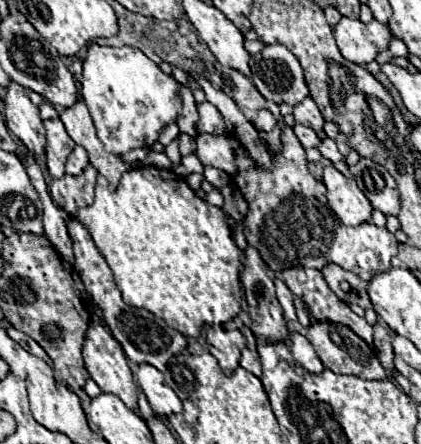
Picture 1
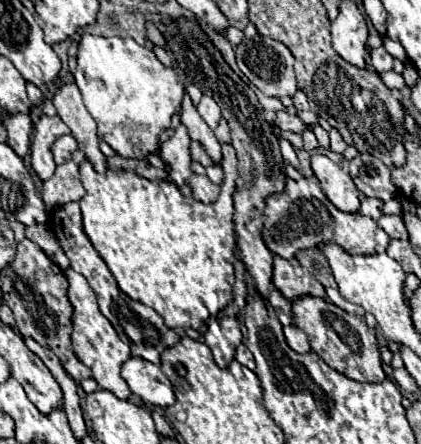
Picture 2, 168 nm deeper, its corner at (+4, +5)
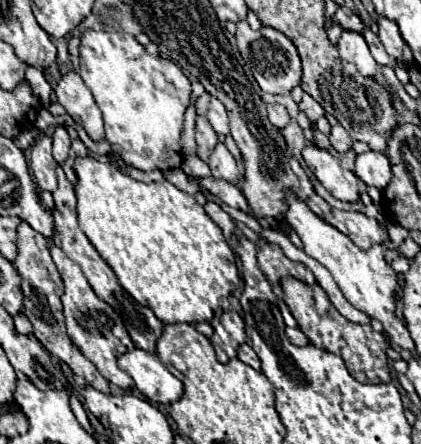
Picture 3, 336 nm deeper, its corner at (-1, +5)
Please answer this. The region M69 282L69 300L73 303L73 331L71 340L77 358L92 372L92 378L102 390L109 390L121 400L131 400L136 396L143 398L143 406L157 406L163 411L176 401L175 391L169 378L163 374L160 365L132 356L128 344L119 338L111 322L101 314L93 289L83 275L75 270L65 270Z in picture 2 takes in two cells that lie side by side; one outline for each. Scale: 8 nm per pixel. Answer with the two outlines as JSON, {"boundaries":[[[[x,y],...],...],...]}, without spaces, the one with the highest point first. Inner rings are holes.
{"boundaries":[[[[70,267],[65,270],[65,275],[69,282],[69,300],[74,308],[71,340],[77,358],[91,370],[92,378],[99,384],[100,389],[109,390],[121,400],[131,400],[133,398],[131,389],[121,374],[124,362],[132,356],[128,344],[119,338],[111,322],[101,314],[97,298],[87,283],[87,279]]],[[[131,356],[121,367],[123,380],[127,382],[133,397],[141,396],[143,406],[157,406],[163,411],[176,401],[175,391],[160,365]]]]}

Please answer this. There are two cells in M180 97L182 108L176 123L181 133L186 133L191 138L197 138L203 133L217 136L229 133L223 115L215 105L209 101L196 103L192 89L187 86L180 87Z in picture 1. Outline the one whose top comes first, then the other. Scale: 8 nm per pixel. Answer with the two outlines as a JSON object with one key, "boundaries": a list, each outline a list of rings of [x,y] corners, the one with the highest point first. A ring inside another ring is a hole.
{"boundaries":[[[[181,86],[180,97],[182,100],[182,108],[180,108],[176,123],[181,133],[186,133],[191,138],[197,138],[199,136],[196,126],[199,120],[198,103],[193,99],[192,89],[187,86]]],[[[204,101],[197,104],[199,120],[196,124],[199,134],[207,133],[211,135],[225,135],[228,134],[227,126],[223,115],[215,105]]]]}

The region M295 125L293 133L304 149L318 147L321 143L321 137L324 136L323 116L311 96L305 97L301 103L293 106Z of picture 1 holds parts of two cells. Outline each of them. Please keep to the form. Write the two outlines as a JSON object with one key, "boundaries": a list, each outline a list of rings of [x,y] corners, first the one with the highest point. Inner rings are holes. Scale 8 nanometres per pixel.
{"boundaries":[[[[311,96],[305,97],[301,103],[293,106],[292,116],[295,122],[305,127],[310,127],[315,133],[318,133],[320,137],[324,136],[323,124],[325,124],[326,121],[324,121],[317,104],[311,99]]],[[[295,122],[292,129],[299,143],[301,143],[306,150],[307,148],[318,147],[321,143],[321,137],[310,127],[305,127],[300,123]]]]}

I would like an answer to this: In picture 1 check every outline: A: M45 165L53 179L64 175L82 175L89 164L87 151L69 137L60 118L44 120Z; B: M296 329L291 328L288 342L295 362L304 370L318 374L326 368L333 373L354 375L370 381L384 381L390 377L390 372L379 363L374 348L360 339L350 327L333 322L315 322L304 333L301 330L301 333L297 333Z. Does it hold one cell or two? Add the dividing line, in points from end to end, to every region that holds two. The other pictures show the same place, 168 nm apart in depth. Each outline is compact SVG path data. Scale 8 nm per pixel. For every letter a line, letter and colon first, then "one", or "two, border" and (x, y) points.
A: two, border (75, 144), (65, 159), (64, 172), (66, 174)
B: two, border (304, 332), (305, 337), (310, 342), (324, 367)

